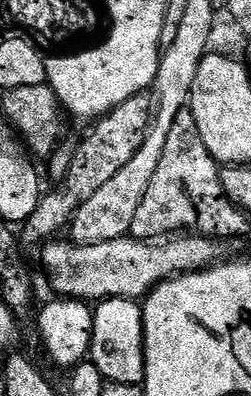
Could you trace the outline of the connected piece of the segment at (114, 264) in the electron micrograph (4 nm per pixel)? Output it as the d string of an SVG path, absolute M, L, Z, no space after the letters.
M180 234L163 242L134 240L131 235L97 244L77 244L65 240L56 238L43 245L44 268L57 297L85 302L110 298L139 301L163 280L212 267L221 259L222 248L221 241L199 234Z

